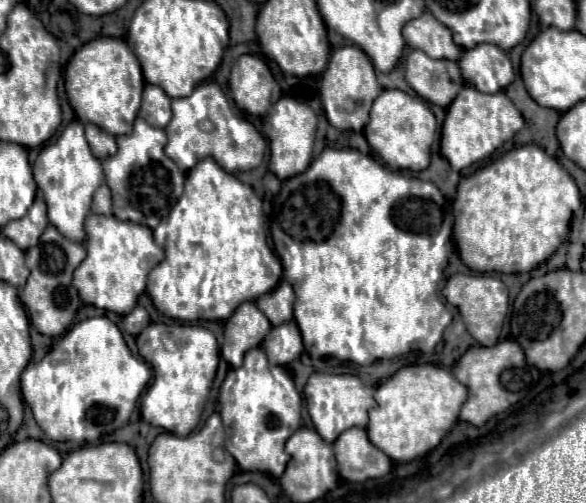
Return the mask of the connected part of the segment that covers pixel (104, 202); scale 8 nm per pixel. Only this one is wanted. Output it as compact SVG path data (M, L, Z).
M108 185L98 187L98 191L94 193L94 201L92 201L92 213L112 215L112 199L110 199L110 189L108 189Z

